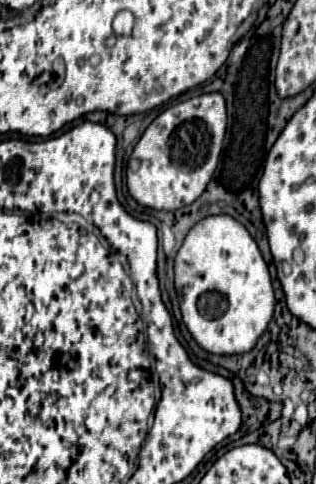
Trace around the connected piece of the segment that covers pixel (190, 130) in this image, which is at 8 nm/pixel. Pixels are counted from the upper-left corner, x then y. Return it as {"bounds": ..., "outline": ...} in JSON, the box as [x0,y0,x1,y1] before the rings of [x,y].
{"bounds":[127,92,225,210],"outline":[[[219,92],[183,100],[161,112],[147,126],[127,162],[127,188],[135,202],[153,210],[177,210],[195,202],[217,168],[225,124],[225,98]]]}

